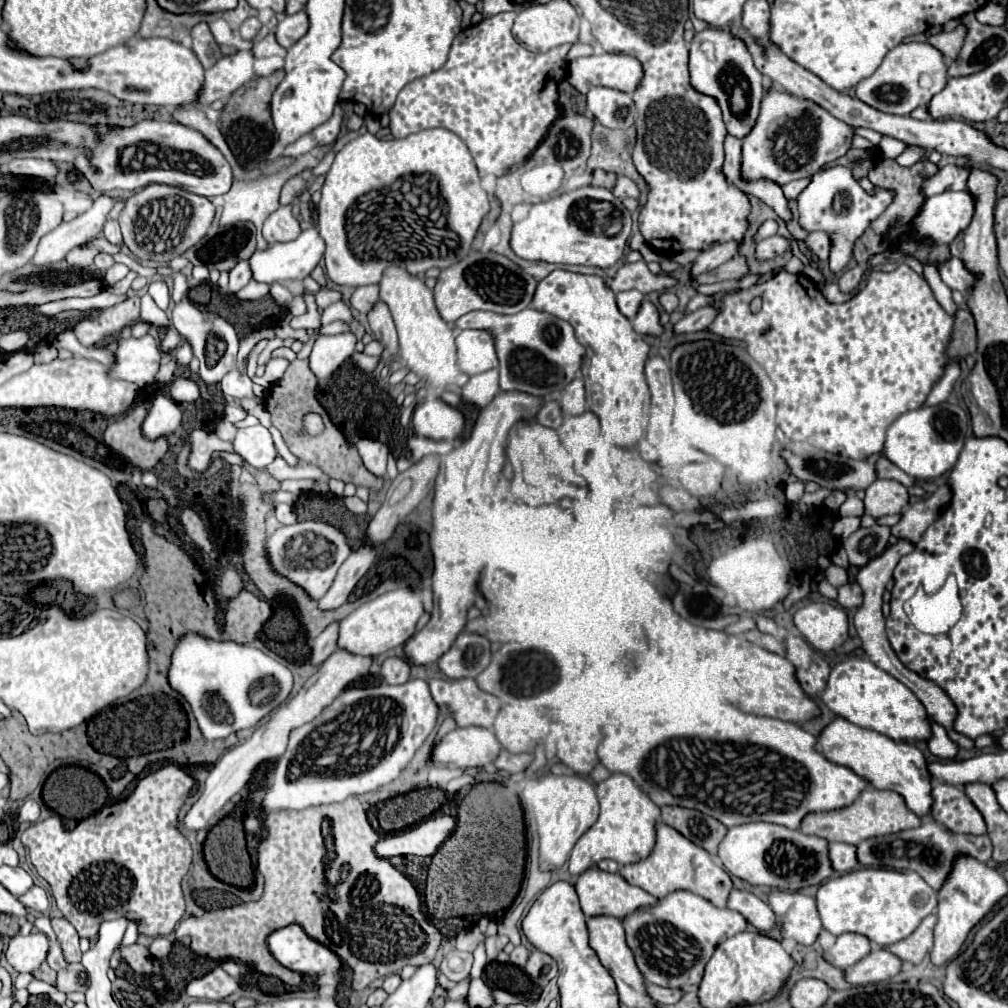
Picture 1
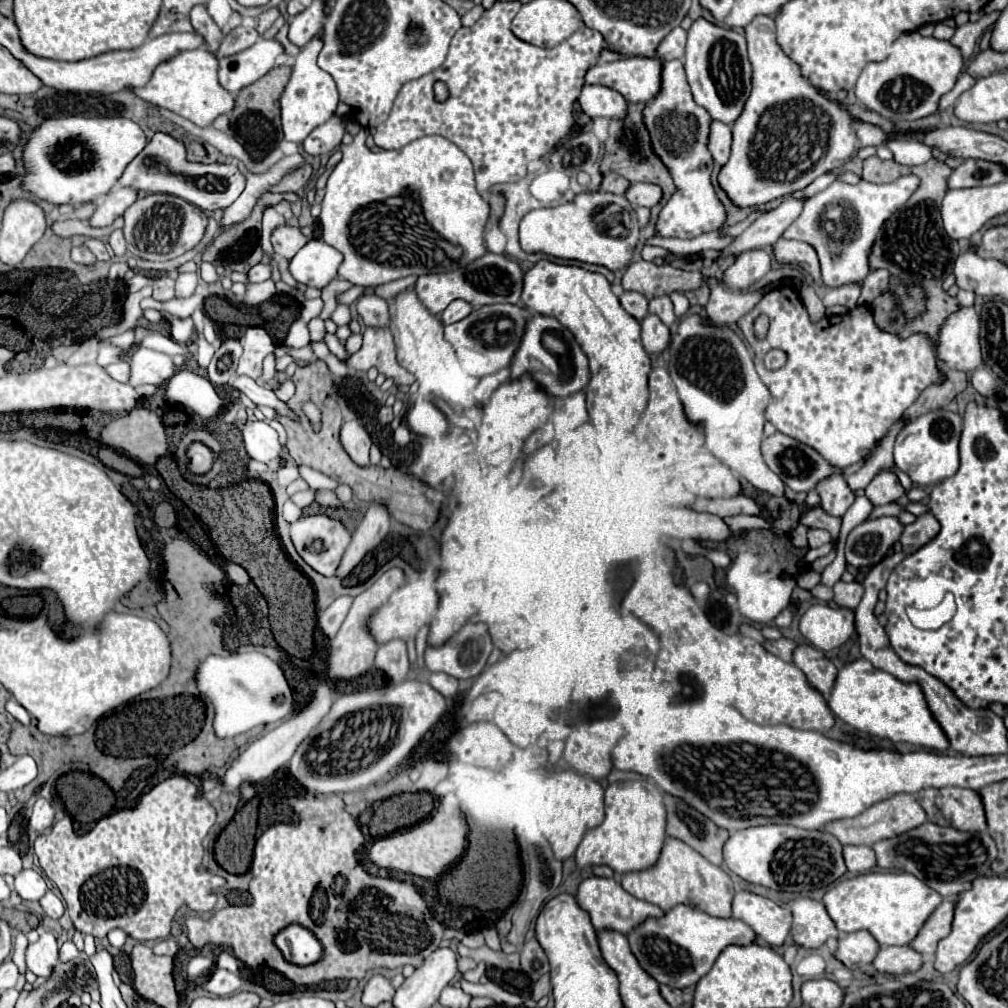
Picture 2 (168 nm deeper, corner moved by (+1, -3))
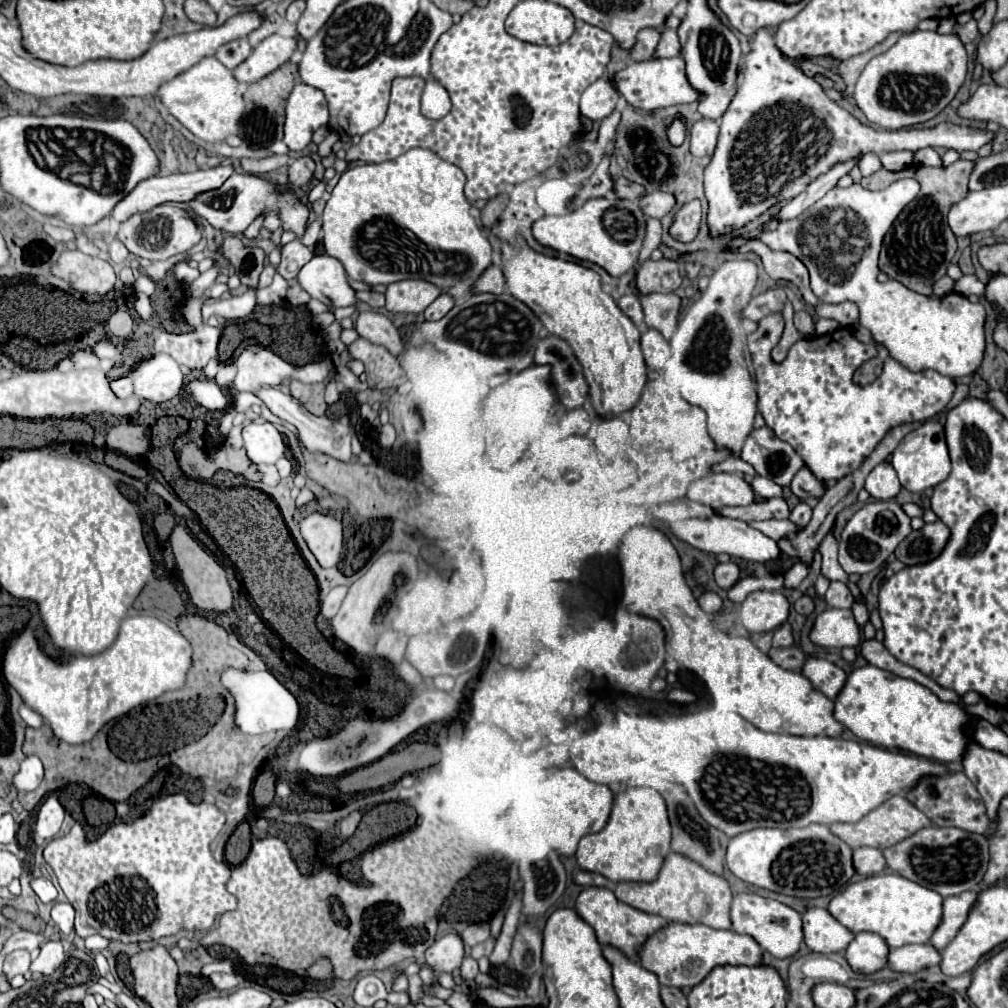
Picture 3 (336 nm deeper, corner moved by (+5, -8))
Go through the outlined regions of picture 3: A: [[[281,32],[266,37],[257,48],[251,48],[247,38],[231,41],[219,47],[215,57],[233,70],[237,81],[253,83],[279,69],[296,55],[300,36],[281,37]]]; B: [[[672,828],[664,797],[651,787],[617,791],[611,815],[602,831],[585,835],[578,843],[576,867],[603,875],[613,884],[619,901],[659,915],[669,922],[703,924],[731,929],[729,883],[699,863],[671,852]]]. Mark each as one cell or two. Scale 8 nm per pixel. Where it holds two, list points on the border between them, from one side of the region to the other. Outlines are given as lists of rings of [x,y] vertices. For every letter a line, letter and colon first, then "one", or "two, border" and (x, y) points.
A: two, border (252, 48), (248, 57), (233, 70)
B: two, border (670, 851), (664, 858), (658, 875), (651, 882), (620, 881), (614, 885)

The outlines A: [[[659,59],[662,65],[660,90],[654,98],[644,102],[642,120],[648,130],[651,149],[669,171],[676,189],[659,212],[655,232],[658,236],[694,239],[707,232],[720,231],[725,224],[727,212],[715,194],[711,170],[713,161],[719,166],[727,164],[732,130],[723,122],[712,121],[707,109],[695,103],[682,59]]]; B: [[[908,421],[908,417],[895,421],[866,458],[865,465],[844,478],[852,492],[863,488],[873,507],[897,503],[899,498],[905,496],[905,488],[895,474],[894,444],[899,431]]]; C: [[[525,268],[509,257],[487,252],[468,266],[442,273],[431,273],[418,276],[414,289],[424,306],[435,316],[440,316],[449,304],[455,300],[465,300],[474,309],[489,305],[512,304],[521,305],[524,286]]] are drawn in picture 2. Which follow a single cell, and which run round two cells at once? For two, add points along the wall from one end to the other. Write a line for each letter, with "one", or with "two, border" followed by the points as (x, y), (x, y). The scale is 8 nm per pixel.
A: two, border (712, 121), (707, 146), (713, 160)
B: two, border (894, 473), (892, 471), (881, 471), (864, 489)
C: one

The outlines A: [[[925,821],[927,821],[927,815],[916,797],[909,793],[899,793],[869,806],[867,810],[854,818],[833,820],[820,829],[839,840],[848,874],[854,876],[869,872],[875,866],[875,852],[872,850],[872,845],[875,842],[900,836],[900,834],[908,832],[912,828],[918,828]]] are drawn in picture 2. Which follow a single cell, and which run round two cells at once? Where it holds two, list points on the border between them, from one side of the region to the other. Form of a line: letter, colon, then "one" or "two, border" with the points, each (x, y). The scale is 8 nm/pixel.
A: two, border (842, 845), (861, 844), (871, 847)

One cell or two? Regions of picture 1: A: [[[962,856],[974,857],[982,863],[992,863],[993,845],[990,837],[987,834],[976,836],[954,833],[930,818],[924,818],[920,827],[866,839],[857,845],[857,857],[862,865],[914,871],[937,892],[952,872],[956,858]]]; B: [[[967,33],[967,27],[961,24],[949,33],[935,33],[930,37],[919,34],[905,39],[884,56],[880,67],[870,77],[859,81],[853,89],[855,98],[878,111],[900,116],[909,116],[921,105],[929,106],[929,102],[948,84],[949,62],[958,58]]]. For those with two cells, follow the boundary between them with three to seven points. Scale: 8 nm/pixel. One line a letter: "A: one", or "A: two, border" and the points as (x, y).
A: one
B: two, border (905, 42), (909, 40), (929, 42), (941, 52), (948, 62)

